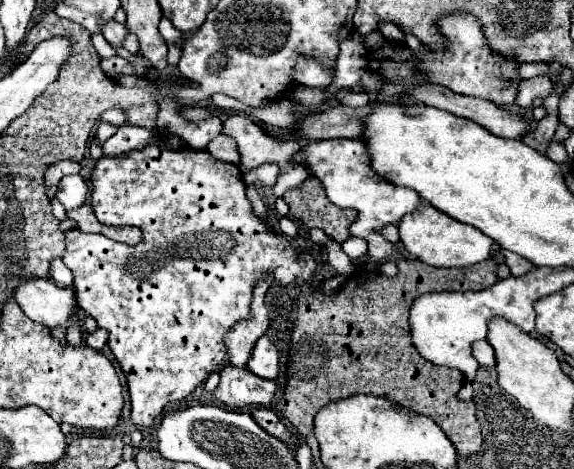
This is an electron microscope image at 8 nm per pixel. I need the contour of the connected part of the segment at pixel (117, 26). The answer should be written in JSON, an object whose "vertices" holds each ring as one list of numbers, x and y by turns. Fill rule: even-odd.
{"vertices":[[109,21,107,25,103,25,103,37,111,47,121,47,125,41,125,35,127,35,127,27,117,21]]}

